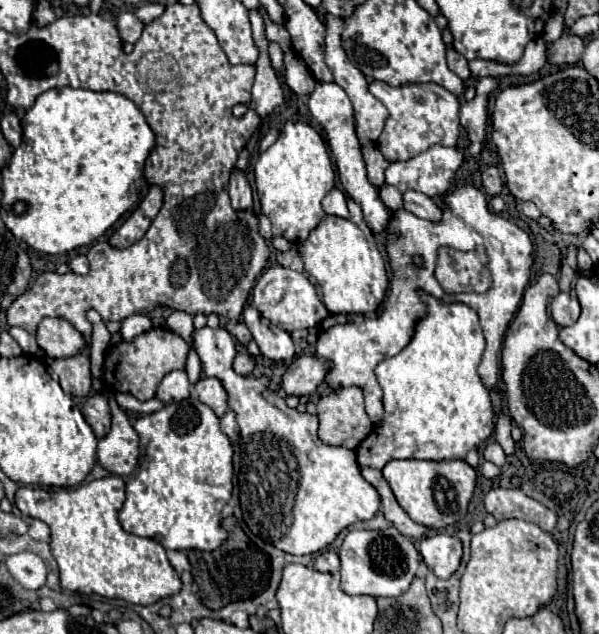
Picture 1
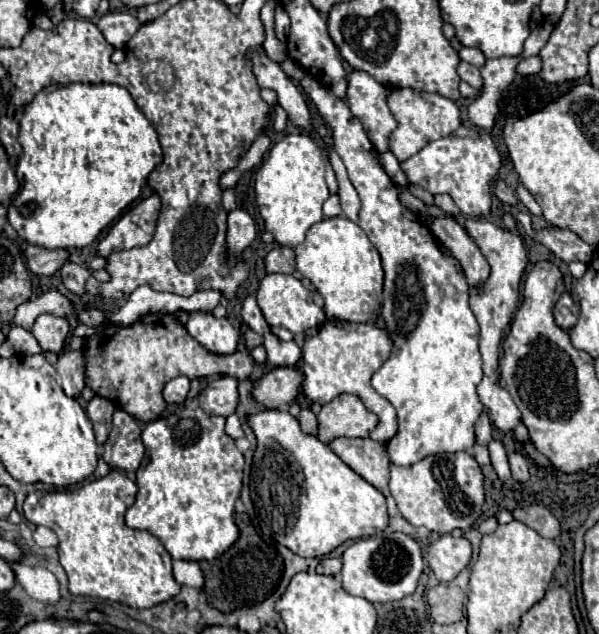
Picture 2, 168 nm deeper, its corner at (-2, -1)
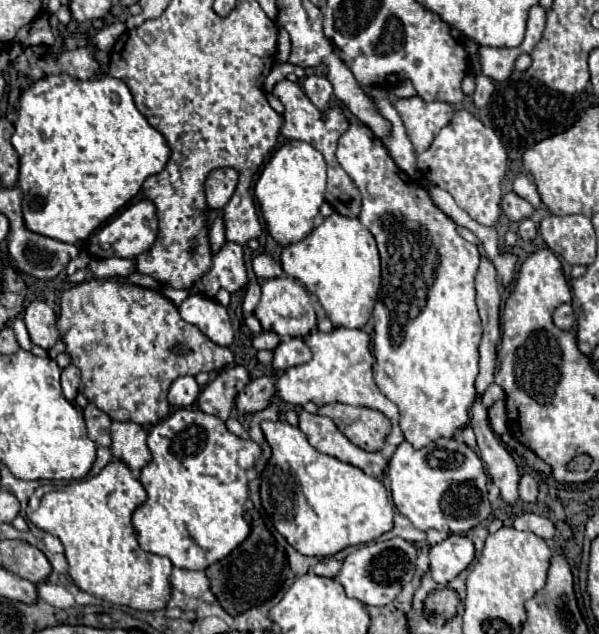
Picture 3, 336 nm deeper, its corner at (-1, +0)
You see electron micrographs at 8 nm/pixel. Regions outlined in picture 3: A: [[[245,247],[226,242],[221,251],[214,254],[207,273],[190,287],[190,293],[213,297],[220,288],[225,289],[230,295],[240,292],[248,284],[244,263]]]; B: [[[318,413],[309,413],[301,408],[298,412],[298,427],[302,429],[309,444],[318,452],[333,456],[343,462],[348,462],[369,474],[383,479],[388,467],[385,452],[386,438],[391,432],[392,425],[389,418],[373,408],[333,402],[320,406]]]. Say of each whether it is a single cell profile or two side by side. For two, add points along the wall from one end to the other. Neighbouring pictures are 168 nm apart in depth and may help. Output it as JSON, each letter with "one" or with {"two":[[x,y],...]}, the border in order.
{"A":"one","B":{"two":[[318,413],[326,415],[352,443],[360,448],[368,452],[382,451]]}}

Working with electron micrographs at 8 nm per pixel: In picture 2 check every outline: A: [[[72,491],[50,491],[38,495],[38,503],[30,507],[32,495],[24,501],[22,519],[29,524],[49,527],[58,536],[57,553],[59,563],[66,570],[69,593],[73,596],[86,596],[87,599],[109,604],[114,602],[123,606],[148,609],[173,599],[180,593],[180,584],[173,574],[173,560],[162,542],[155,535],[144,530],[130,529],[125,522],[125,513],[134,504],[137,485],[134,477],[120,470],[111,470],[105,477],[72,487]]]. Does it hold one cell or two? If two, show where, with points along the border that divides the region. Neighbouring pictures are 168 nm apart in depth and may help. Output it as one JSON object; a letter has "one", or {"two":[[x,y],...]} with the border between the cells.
{"A":"one"}

